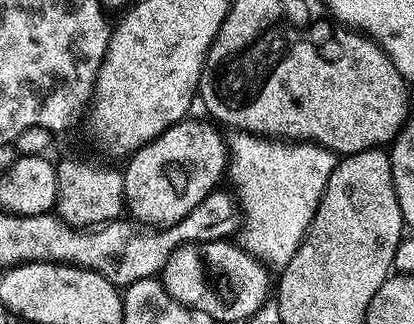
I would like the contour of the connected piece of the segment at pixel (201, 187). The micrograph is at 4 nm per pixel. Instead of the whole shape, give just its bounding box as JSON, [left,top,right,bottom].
[123,118,230,226]

